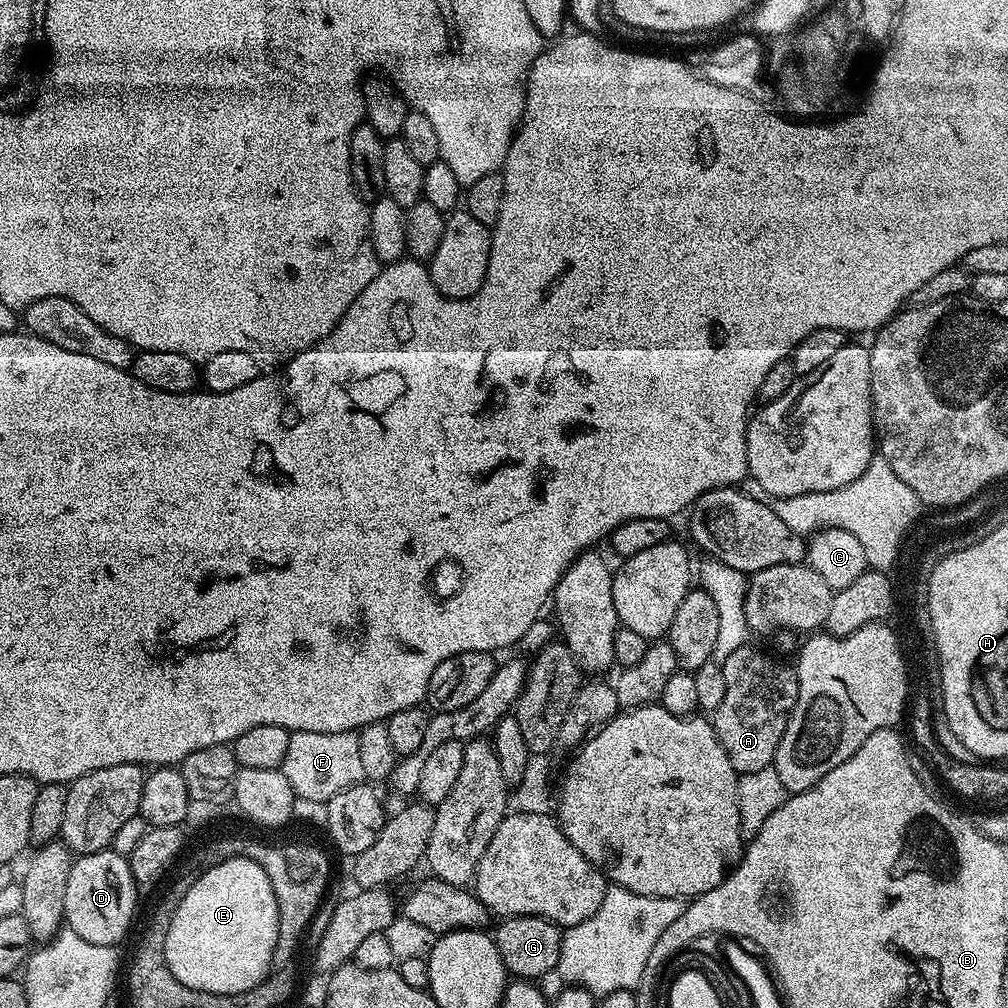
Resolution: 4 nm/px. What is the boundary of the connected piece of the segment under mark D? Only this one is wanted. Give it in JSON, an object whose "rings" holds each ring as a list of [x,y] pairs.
{"rings":[[[111,850],[77,855],[72,861],[70,882],[66,882],[64,917],[67,927],[88,942],[119,945],[136,916],[136,891],[138,885],[127,856]]]}

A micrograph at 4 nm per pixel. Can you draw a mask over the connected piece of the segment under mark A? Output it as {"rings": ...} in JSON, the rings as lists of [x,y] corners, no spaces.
{"rings":[[[752,646],[735,650],[722,667],[726,674],[726,695],[710,719],[722,750],[726,750],[726,758],[730,758],[730,766],[738,774],[773,767],[778,742],[782,742],[782,734],[798,702],[795,667]]]}

